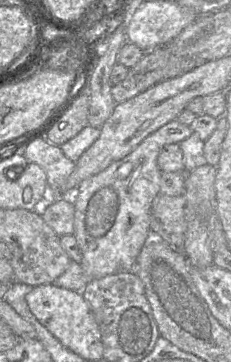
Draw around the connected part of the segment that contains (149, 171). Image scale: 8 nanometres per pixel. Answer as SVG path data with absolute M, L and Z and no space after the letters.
M176 119L172 120L148 135L125 158L112 163L104 171L82 181L75 192L70 194L75 207L73 235L82 253L81 267L90 280L134 270L143 245L151 237L151 204L160 193L161 171L157 164L158 154L164 145L179 144L190 137L192 133L190 126L186 126Z

